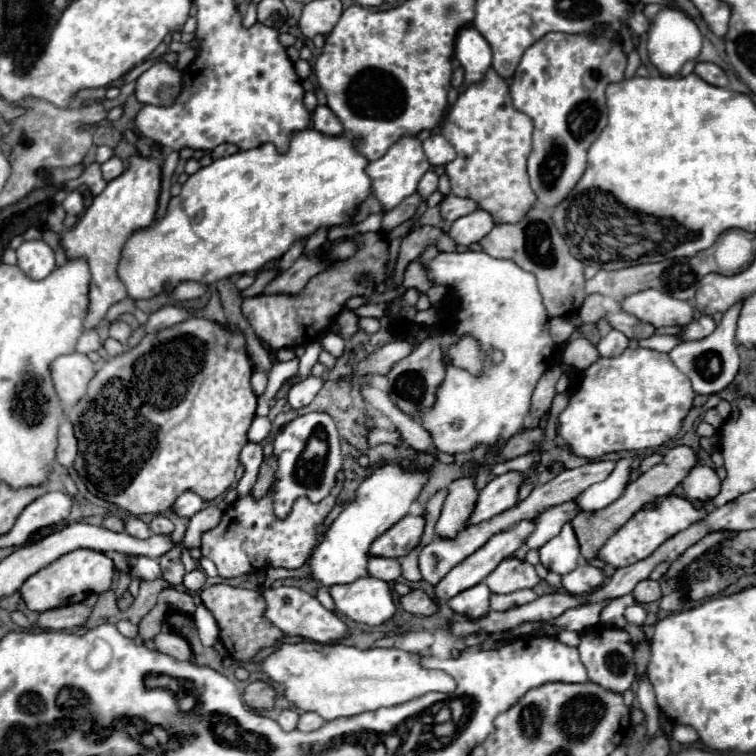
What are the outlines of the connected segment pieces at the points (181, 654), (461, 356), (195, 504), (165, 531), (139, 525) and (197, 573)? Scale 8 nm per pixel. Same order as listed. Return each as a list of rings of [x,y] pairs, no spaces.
[[[158,633],[152,641],[154,641],[156,649],[162,651],[162,653],[166,653],[166,655],[172,655],[172,657],[182,659],[182,661],[186,661],[186,659],[192,657],[190,645],[178,633]]]
[[[470,335],[458,339],[458,343],[448,347],[446,355],[450,355],[450,359],[456,367],[474,371],[474,375],[478,375],[478,371],[482,371],[482,359],[486,359],[486,355],[482,355],[482,351],[478,347],[478,341],[470,339]]]
[[[186,491],[186,493],[182,493],[178,499],[176,499],[176,503],[174,503],[174,513],[178,515],[178,517],[192,517],[194,513],[198,513],[200,509],[204,507],[204,501],[196,495],[196,493],[192,493],[192,491]]]
[[[156,515],[152,519],[152,523],[150,523],[150,529],[156,535],[170,535],[174,531],[174,523],[168,517],[164,517],[164,515]]]
[[[126,517],[124,519],[124,531],[132,537],[138,537],[138,539],[148,539],[150,537],[150,529],[144,521],[140,521],[138,517]]]
[[[194,569],[194,571],[186,573],[186,577],[184,577],[184,585],[190,593],[198,593],[204,587],[204,583],[206,583],[206,575],[200,569]]]

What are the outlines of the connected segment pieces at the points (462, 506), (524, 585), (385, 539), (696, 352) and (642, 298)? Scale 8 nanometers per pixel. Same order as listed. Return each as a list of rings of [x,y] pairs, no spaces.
[[[474,477],[454,479],[448,487],[448,495],[436,523],[438,535],[456,535],[458,531],[462,531],[468,525],[466,519],[474,509],[474,499],[478,499]]]
[[[508,557],[504,559],[486,579],[484,583],[490,587],[492,593],[512,593],[520,589],[528,589],[538,585],[540,577],[536,575],[534,567],[522,559]]]
[[[406,515],[400,519],[396,525],[392,525],[384,535],[372,541],[368,549],[368,557],[402,557],[408,555],[416,545],[418,539],[422,537],[422,517],[412,517]]]
[[[742,301],[734,303],[722,317],[720,325],[716,327],[714,333],[710,333],[704,339],[698,341],[682,341],[680,345],[676,345],[668,357],[670,361],[692,381],[692,387],[696,393],[700,395],[712,395],[718,393],[722,389],[726,389],[736,373],[738,373],[738,365],[740,365],[740,357],[738,357],[738,343],[736,343],[736,323],[738,323],[738,315],[742,309]]]
[[[658,289],[634,293],[622,301],[622,311],[652,323],[654,327],[688,325],[694,319],[694,307],[688,301],[674,299]]]

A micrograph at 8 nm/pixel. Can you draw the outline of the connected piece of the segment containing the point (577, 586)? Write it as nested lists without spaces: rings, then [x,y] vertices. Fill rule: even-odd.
[[[580,565],[568,575],[562,575],[562,587],[568,589],[572,595],[582,595],[582,593],[592,593],[598,589],[604,581],[604,575],[600,569],[590,567],[590,565]]]

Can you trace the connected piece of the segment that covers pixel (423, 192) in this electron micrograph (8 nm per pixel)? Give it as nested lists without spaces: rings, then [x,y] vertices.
[[[434,171],[424,173],[424,177],[422,177],[420,183],[418,183],[418,195],[420,195],[422,199],[428,199],[436,189],[438,189],[438,175],[436,175]]]

